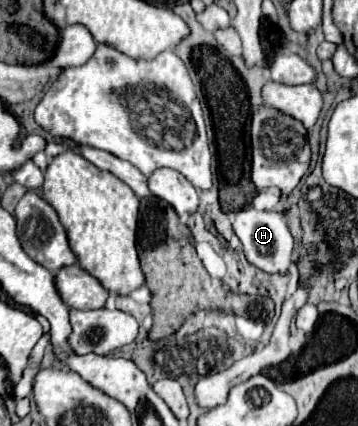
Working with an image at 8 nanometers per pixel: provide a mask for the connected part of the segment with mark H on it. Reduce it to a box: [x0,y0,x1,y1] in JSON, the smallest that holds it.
[233,206,295,274]

